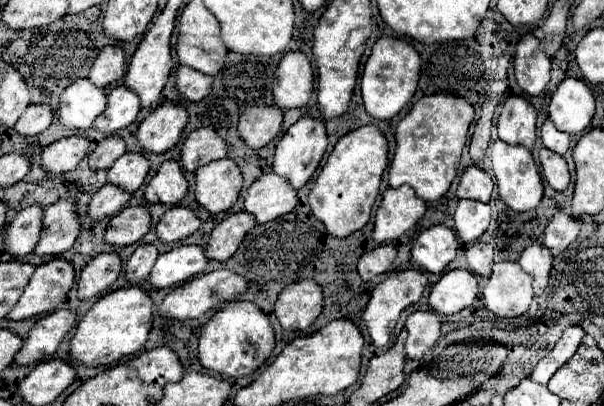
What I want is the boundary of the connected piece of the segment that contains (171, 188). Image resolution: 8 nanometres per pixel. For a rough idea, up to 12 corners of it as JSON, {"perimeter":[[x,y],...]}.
{"perimeter":[[166,161],[146,187],[146,201],[176,205],[188,181]]}

